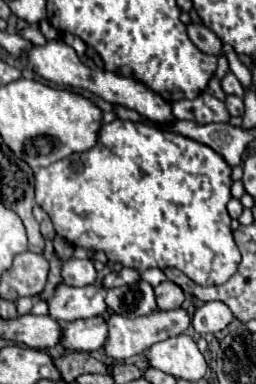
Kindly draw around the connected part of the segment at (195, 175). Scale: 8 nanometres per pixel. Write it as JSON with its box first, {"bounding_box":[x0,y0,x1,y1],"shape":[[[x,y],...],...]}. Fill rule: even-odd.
{"bounding_box":[36,120,240,286],"shape":[[[114,120],[110,124],[104,124],[98,136],[98,144],[88,150],[88,152],[80,152],[80,154],[72,154],[64,160],[58,160],[46,168],[40,168],[36,172],[36,204],[50,216],[56,234],[62,236],[66,242],[70,242],[76,248],[86,248],[86,250],[102,250],[110,262],[120,262],[122,266],[128,268],[136,268],[140,272],[148,270],[148,268],[178,268],[182,270],[190,280],[194,280],[200,286],[214,286],[214,284],[224,284],[238,268],[240,264],[240,250],[232,238],[232,230],[230,230],[230,216],[226,210],[230,196],[230,186],[232,186],[232,168],[224,162],[224,158],[220,158],[220,154],[216,154],[212,148],[190,140],[186,136],[168,132],[168,130],[160,130],[156,126],[150,124],[142,124],[142,122],[130,122],[130,120]]]}

